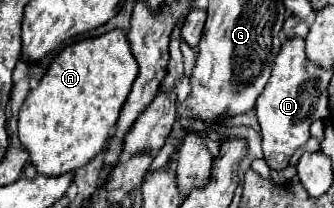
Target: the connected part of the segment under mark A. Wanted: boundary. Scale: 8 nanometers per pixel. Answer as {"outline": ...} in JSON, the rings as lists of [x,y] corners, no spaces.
{"outline":[[[114,29],[106,35],[84,39],[68,45],[48,67],[40,85],[32,89],[20,109],[18,117],[18,135],[20,143],[26,147],[32,165],[42,175],[62,175],[72,169],[84,167],[98,153],[106,149],[108,139],[116,131],[116,121],[126,103],[132,83],[138,75],[138,65],[132,57],[128,37],[122,29]]]}

